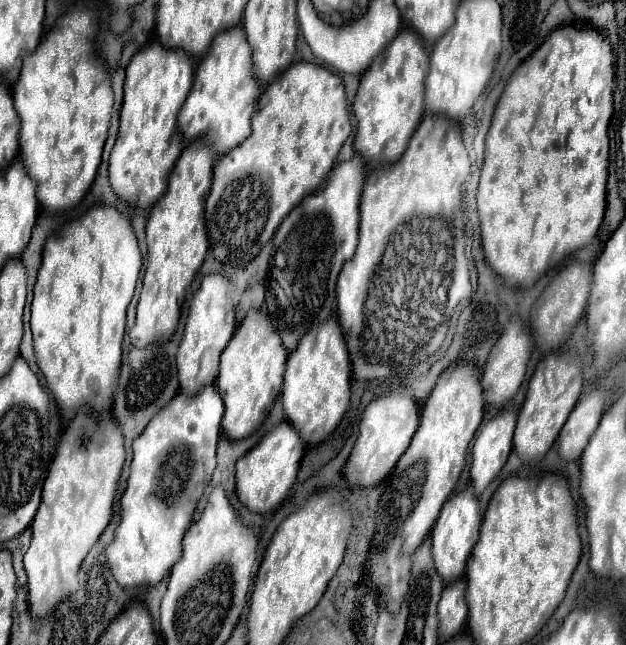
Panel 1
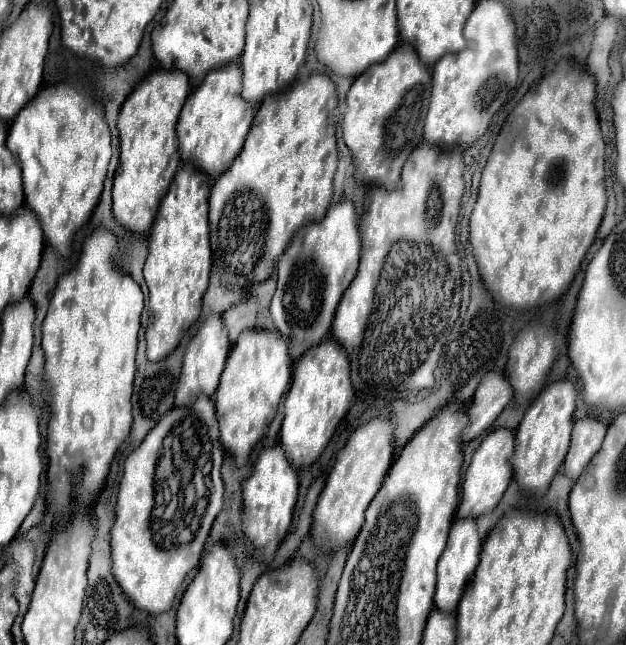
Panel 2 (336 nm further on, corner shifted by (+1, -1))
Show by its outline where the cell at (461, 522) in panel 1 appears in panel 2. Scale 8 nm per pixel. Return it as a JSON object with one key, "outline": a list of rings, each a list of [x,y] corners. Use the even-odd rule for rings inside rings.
{"outline":[[[455,519],[449,531],[447,547],[437,565],[437,593],[435,593],[435,607],[443,613],[455,613],[457,603],[463,595],[467,581],[473,577],[481,553],[481,537],[477,533],[477,525],[473,519]]]}

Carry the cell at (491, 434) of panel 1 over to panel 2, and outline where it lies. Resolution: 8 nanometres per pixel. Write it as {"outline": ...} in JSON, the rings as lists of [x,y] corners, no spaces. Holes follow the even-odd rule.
{"outline":[[[495,429],[481,441],[481,445],[475,449],[473,461],[465,473],[463,497],[461,497],[461,505],[457,509],[457,517],[477,519],[483,513],[491,513],[497,507],[497,503],[501,501],[501,497],[513,477],[513,469],[509,463],[511,455],[513,455],[513,447],[515,447],[515,433],[509,429]]]}

